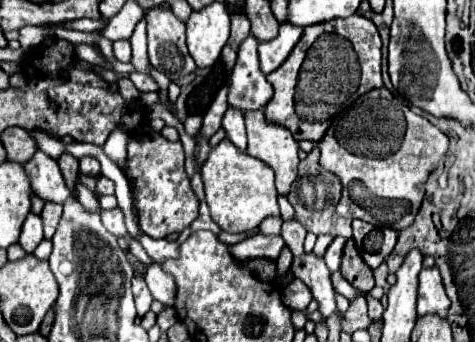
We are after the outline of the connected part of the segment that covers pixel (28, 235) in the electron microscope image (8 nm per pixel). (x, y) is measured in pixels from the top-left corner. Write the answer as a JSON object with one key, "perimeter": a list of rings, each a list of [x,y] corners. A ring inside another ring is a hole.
{"perimeter":[[[28,214],[24,226],[22,226],[22,234],[20,234],[20,240],[18,244],[24,248],[26,254],[32,254],[34,248],[42,242],[42,218],[36,216],[36,214]]]}

